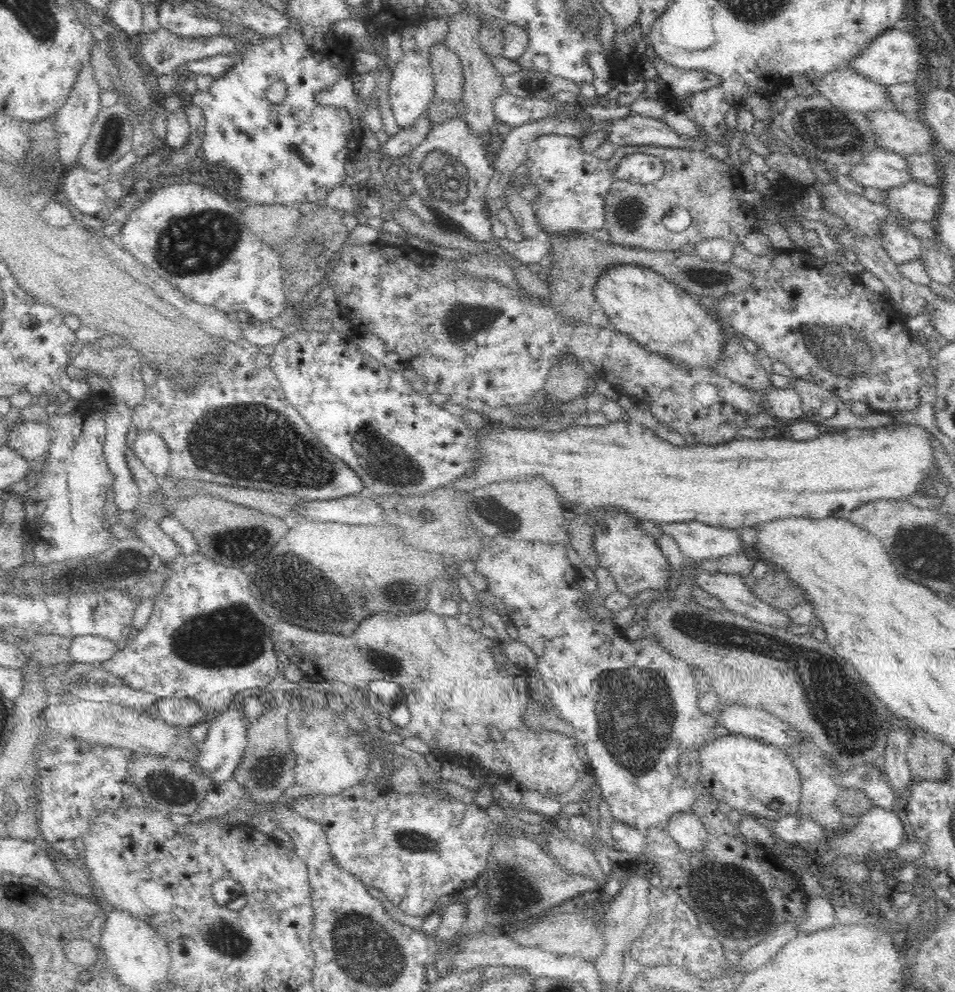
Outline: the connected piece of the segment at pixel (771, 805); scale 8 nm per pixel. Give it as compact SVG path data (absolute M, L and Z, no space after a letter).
M734 733L700 746L698 752L701 765L698 781L709 791L709 798L718 799L745 816L776 820L798 814L803 783L798 768L786 752L760 739Z

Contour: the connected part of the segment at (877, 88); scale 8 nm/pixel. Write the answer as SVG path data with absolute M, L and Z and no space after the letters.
M852 67L824 74L816 87L838 108L862 114L891 108L886 85L876 84Z

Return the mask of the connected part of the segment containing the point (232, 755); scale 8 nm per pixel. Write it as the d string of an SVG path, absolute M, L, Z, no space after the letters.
M232 705L230 708L218 708L217 714L209 724L208 734L198 746L200 752L198 752L198 758L195 762L202 769L203 778L208 783L230 781L233 778L234 770L242 762L244 750L248 746L248 720L246 720L241 708L235 708Z

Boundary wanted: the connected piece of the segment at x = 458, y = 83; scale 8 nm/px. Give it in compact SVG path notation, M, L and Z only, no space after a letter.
M442 40L430 48L430 58L435 100L454 103L462 100L465 78L462 61L456 52Z

